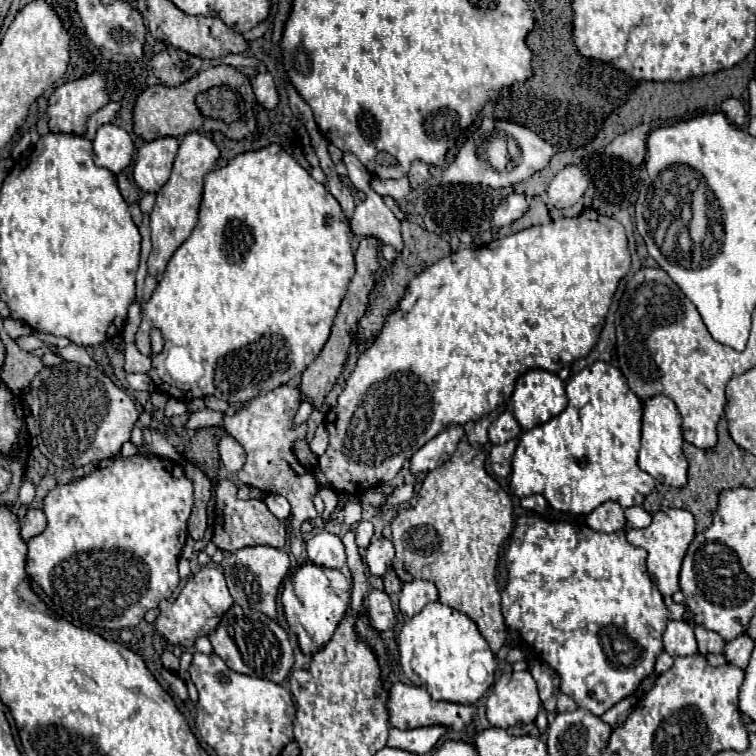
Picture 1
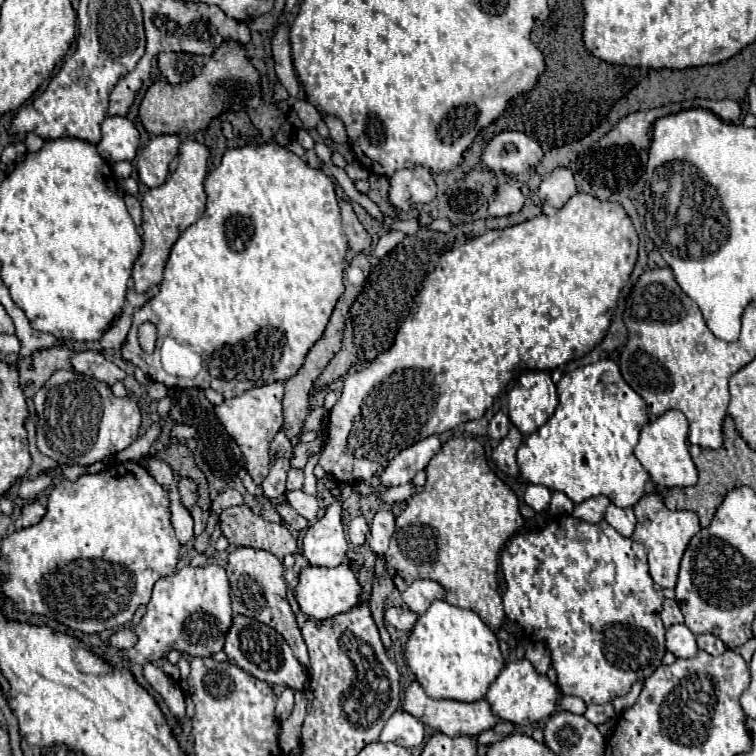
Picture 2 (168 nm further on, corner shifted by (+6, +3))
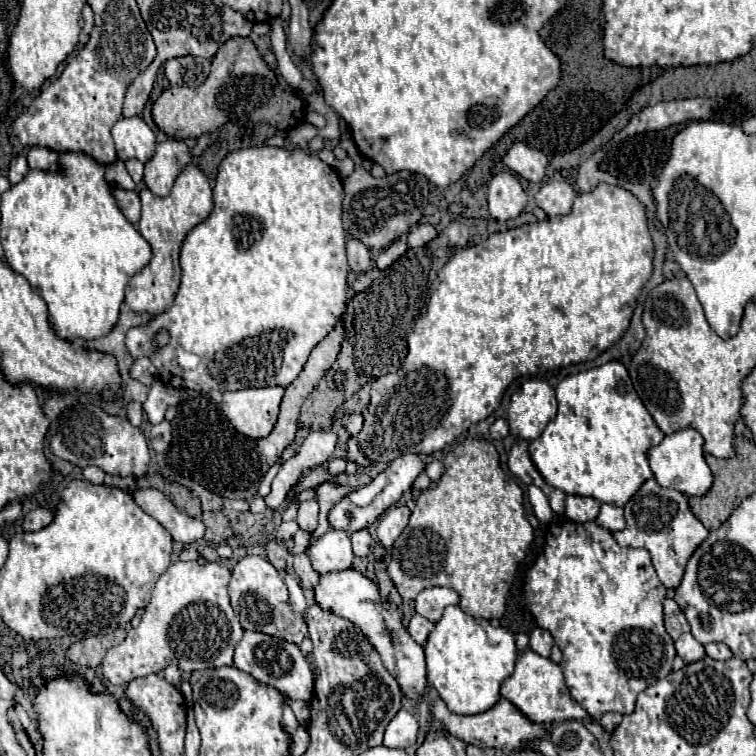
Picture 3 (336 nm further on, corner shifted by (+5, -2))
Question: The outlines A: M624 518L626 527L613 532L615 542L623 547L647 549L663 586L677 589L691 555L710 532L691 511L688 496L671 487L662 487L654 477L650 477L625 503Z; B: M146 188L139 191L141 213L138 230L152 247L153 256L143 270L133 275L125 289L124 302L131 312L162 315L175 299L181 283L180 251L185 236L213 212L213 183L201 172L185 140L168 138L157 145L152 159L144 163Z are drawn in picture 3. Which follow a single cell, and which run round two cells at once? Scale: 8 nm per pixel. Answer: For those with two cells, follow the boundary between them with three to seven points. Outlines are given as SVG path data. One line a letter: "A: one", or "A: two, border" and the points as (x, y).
A: one
B: two, border (194, 161), (176, 177), (171, 189), (164, 196), (155, 195), (146, 188)

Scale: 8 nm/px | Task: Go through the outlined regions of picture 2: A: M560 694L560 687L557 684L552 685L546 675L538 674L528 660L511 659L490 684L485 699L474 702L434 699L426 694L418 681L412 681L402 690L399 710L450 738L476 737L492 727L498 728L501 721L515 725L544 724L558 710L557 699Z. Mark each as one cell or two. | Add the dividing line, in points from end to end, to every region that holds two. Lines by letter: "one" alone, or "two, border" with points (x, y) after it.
A: two, border (485, 698), (491, 712), (501, 720)

